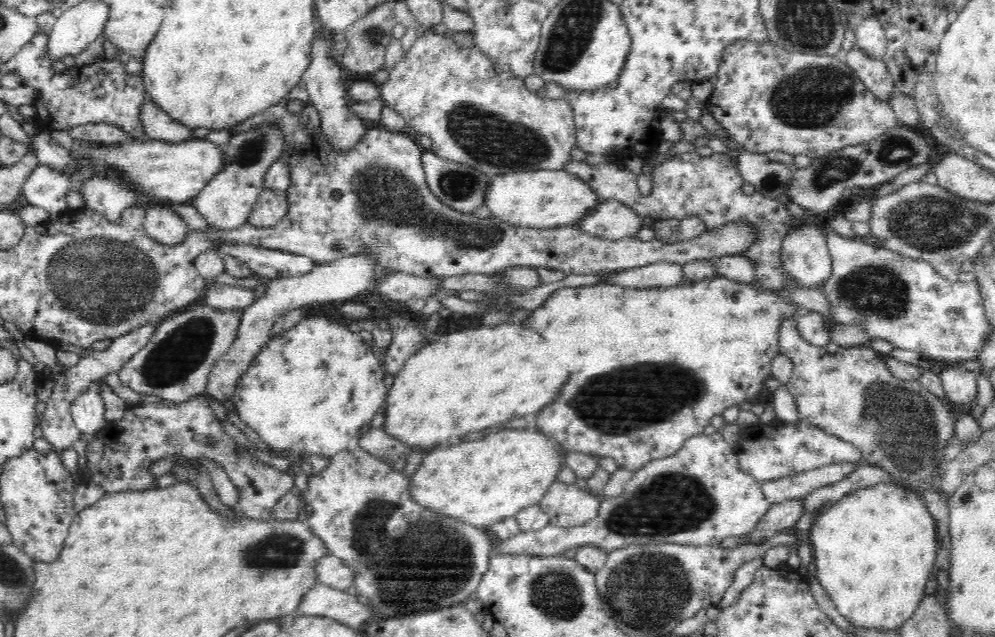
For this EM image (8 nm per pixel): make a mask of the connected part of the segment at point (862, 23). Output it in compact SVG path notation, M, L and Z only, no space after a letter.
M878 15L860 19L854 32L856 34L855 44L860 47L866 55L882 58L887 49L888 37L884 31L884 24Z

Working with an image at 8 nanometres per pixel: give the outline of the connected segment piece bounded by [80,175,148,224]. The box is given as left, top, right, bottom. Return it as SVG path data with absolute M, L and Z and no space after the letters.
M98 175L81 189L86 207L102 213L112 223L120 223L121 212L136 202L148 205L146 195L138 195L128 183L122 183L110 175Z

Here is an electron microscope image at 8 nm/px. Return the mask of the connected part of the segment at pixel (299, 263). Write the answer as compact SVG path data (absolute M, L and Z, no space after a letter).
M224 245L218 254L242 261L255 275L266 280L302 276L318 267L316 261L312 261L308 257L254 246Z

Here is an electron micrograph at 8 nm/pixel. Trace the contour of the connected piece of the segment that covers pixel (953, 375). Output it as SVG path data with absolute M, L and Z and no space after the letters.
M948 368L942 370L938 375L942 383L942 388L951 402L957 404L966 404L974 400L976 396L976 382L978 375L974 372L968 372L963 368Z

